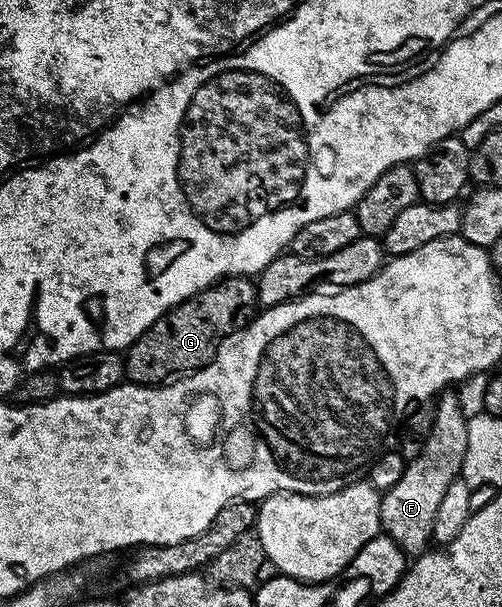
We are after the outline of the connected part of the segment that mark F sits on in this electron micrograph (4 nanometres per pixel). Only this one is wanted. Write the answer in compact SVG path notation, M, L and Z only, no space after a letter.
M444 391L438 397L434 410L433 428L429 431L421 452L417 458L406 461L404 474L379 497L382 531L393 538L411 558L428 551L433 540L433 522L436 521L437 509L444 500L449 484L460 479L465 462L465 446L469 442L468 419L463 416L459 397L454 391Z

